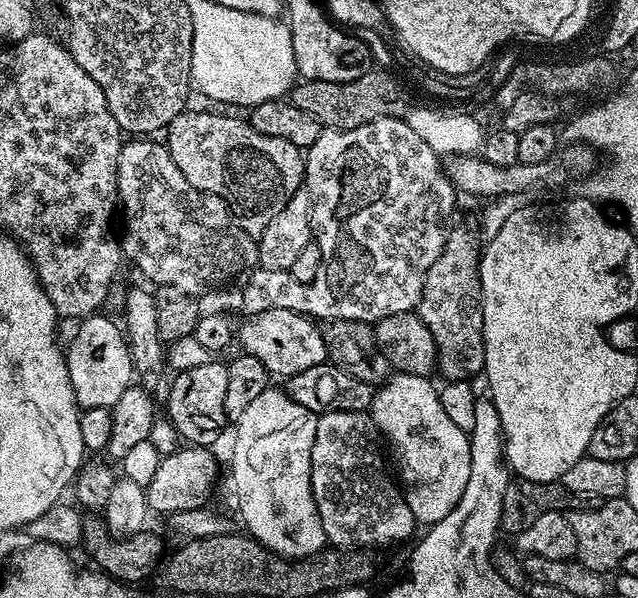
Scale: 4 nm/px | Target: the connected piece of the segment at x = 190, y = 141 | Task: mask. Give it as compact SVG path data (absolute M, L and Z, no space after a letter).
M187 109L166 127L164 145L176 168L184 172L184 180L197 190L220 196L234 219L255 236L272 224L272 216L304 186L306 159L299 146L276 136L264 136L253 130L249 121L241 122L230 114L201 114Z

